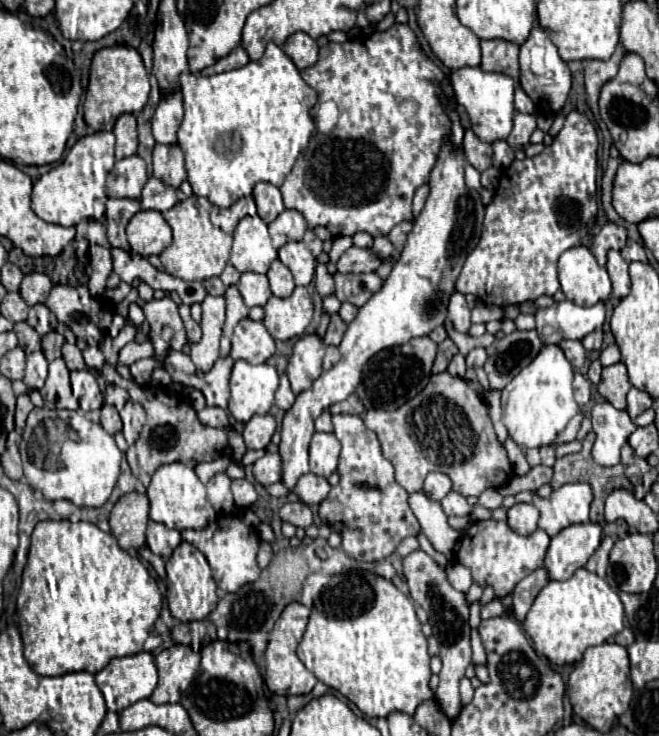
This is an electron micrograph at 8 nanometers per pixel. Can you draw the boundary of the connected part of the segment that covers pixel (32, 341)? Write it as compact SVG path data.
M17 322L15 328L13 328L13 332L17 334L19 346L23 348L25 354L31 354L31 352L41 350L41 336L27 322Z

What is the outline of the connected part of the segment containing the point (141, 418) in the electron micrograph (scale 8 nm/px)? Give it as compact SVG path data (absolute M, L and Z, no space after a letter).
M129 400L119 415L123 423L122 434L125 436L127 444L131 444L137 440L143 424L145 424L145 410L141 404Z

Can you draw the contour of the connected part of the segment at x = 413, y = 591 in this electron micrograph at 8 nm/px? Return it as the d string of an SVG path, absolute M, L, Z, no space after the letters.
M415 550L409 556L403 558L403 576L409 586L409 596L415 604L419 604L429 614L429 624L433 628L435 638L441 644L441 660L443 668L439 672L439 688L435 692L437 704L447 714L449 720L455 720L461 712L459 702L459 680L465 676L465 668L471 664L471 644L469 644L469 604L467 596L459 590L455 590L445 574L445 568L441 568L427 552Z

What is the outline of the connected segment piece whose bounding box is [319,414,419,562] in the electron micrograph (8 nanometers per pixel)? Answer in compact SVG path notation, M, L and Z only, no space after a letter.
M333 416L333 428L343 446L337 468L341 480L321 502L319 516L327 524L333 524L337 520L345 522L341 548L349 558L363 562L383 560L385 556L395 552L397 544L403 538L415 536L419 532L419 522L407 504L409 494L395 482L393 466L383 458L375 432L365 428L361 416Z

